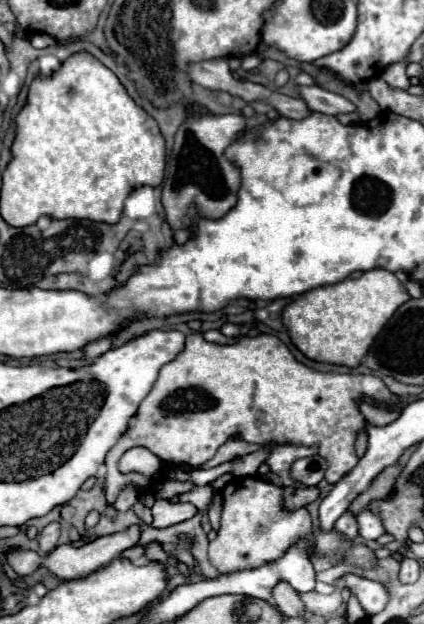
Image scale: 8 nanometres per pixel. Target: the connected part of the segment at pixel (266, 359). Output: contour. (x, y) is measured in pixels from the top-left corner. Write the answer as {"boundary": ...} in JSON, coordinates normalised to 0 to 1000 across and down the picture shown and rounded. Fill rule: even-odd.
{"boundary":[[[474,532],[446,535],[436,561],[389,583],[375,596],[375,606],[333,644],[318,670],[309,673],[295,696],[281,702],[281,708],[257,721],[248,747],[252,747],[252,804],[267,808],[281,785],[295,776],[318,776],[328,785],[347,785],[351,776],[366,776],[380,760],[370,760],[356,772],[323,760],[285,760],[276,744],[281,734],[318,715],[351,718],[361,728],[370,728],[384,744],[441,744],[441,747],[474,747],[479,740],[498,737],[512,724],[512,718],[545,699],[583,702],[597,689],[597,712],[625,712],[625,708],[658,708],[658,712],[691,712],[691,715],[752,715],[752,731],[771,740],[776,753],[776,772],[800,772],[818,756],[828,756],[842,747],[842,728],[837,728],[837,699],[847,689],[861,686],[861,670],[851,667],[837,641],[842,638],[880,638],[889,644],[946,644],[941,635],[932,635],[889,603],[880,599],[795,599],[795,596],[748,596],[705,577],[682,564],[682,558],[644,535],[611,535],[611,538],[568,538],[554,551],[521,554],[498,551],[479,542]]]}

